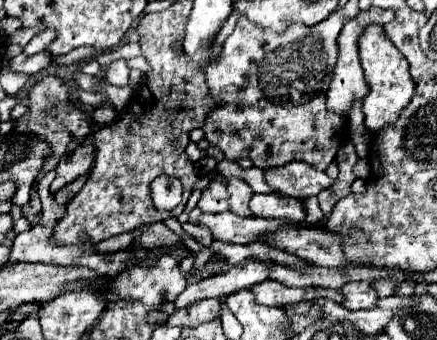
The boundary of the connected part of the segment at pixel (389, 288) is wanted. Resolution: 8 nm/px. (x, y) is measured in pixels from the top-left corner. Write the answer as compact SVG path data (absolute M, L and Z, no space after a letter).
M376 280L376 282L372 282L372 287L378 290L380 298L384 298L384 296L394 294L396 288L398 288L398 284L396 282L388 282L388 280Z

